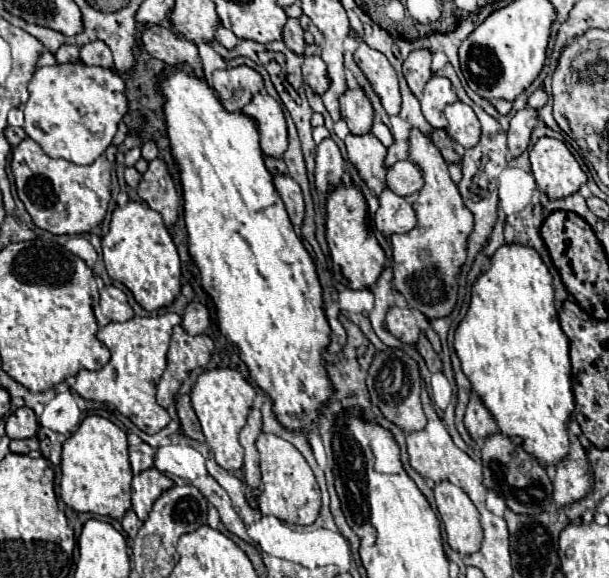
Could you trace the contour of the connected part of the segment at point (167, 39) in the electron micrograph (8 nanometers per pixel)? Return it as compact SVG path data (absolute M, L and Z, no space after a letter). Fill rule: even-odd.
M147 25L141 29L141 41L151 57L167 65L185 65L197 75L203 75L203 65L199 61L195 43L179 39L171 29L161 25Z

